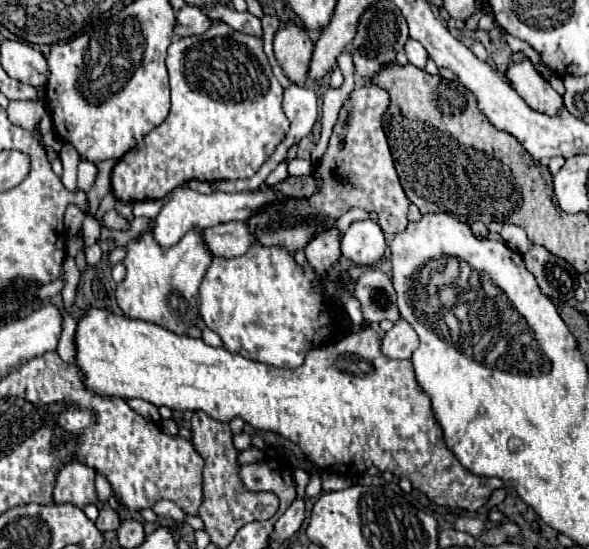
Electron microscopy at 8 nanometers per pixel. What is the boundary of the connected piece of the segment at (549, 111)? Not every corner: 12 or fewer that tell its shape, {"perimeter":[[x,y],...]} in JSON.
{"perimeter":[[530,59],[510,63],[506,77],[534,109],[556,115],[562,97]]}

